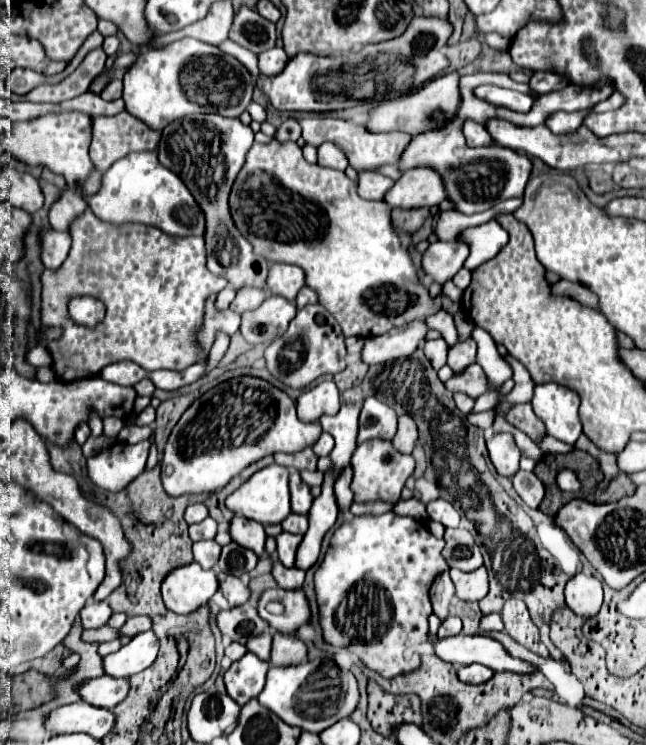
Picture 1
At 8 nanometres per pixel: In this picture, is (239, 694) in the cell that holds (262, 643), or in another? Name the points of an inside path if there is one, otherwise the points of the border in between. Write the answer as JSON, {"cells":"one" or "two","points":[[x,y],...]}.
{"cells":"two","points":[[248,652],[257,655],[259,659],[262,659],[262,662],[269,663]]}

